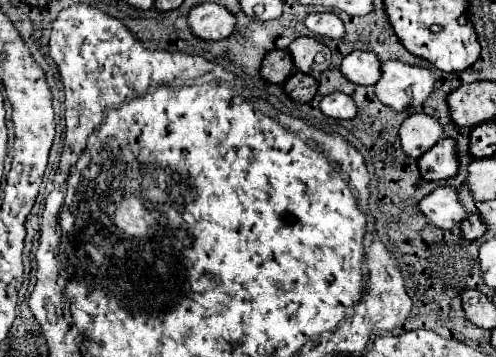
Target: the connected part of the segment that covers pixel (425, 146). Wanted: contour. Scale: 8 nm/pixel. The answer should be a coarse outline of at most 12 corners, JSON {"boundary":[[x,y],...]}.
{"boundary":[[410,115],[398,131],[402,151],[418,159],[442,135],[440,123]]}

